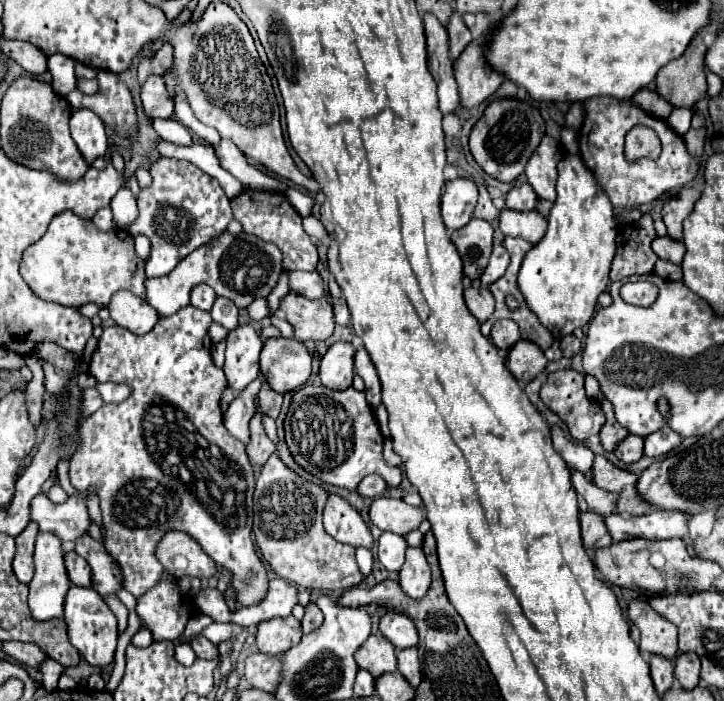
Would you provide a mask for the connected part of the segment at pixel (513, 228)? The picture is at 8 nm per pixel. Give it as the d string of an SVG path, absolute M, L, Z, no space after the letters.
M504 208L500 212L500 230L506 236L518 236L530 244L538 244L544 236L546 228L548 228L548 222L538 210L514 212L514 210Z

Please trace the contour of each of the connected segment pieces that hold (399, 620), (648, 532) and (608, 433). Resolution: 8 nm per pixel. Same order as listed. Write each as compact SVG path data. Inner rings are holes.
M386 612L380 618L380 632L396 646L396 648L408 648L418 644L418 632L414 622L406 614L398 612Z
M652 510L644 516L626 518L620 514L610 514L604 518L606 528L614 542L630 538L646 540L668 540L668 538L686 538L688 536L688 516L682 512L664 512Z
M608 400L602 402L602 410L604 410L604 414L606 414L606 422L604 422L602 430L600 430L600 442L602 442L602 446L604 446L606 452L614 452L616 446L628 436L628 430L622 428L622 426L616 422L612 404L610 404Z

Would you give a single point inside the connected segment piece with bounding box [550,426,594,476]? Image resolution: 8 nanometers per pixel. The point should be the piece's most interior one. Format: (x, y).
(576, 455)

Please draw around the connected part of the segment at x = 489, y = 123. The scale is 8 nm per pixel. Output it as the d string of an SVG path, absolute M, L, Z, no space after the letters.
M492 100L470 134L470 152L476 164L498 182L516 182L544 136L544 120L536 108L520 100Z

